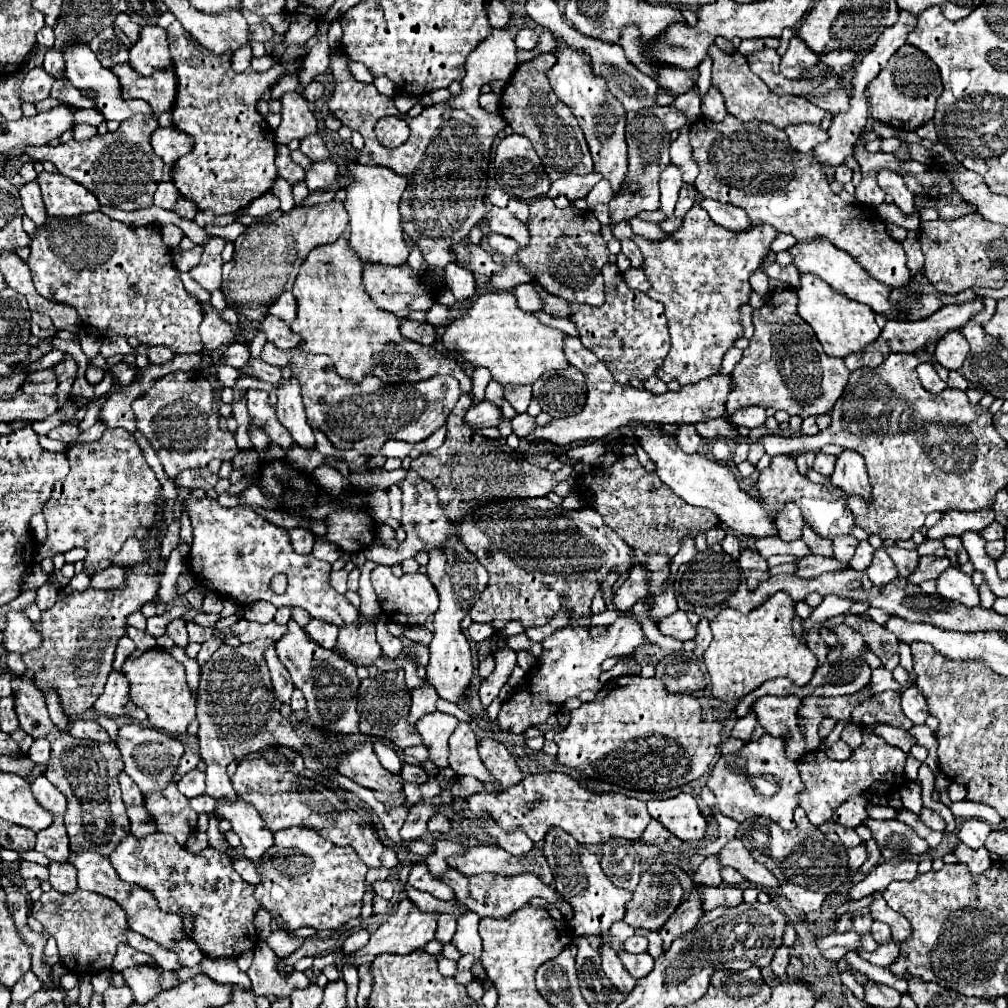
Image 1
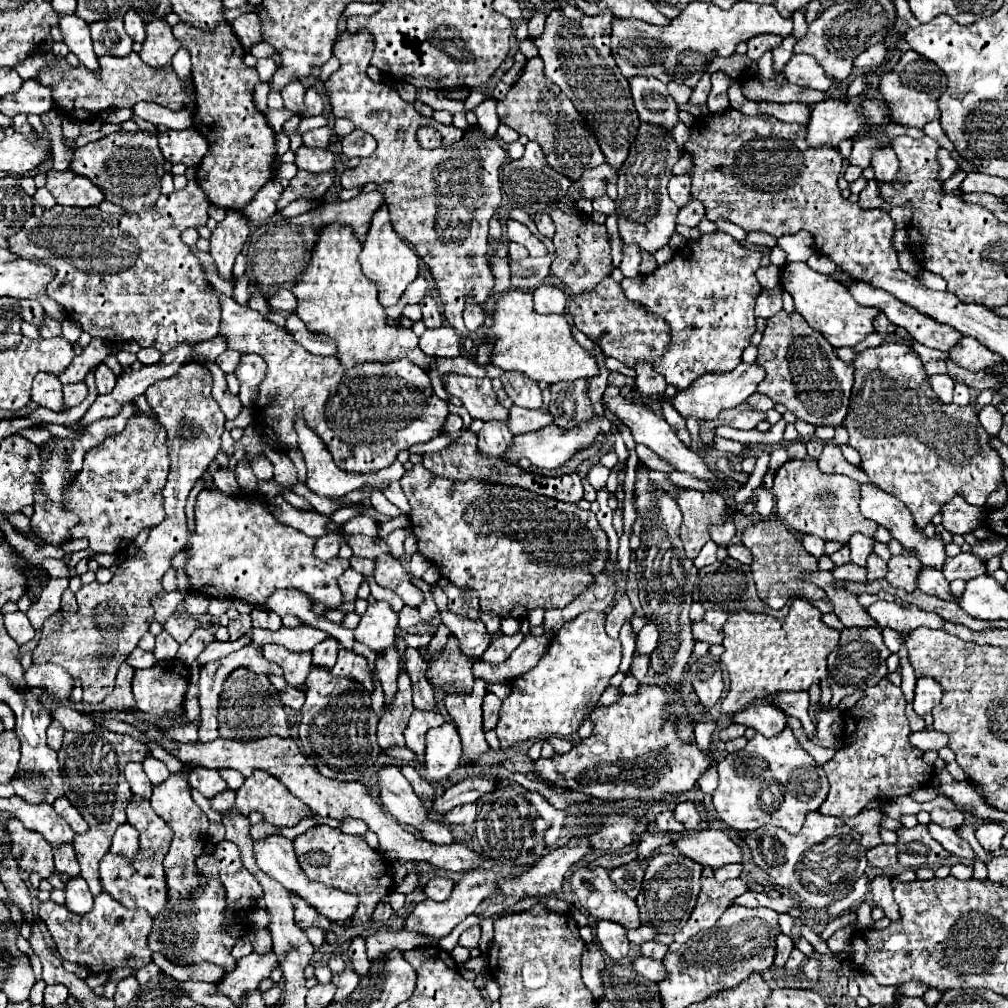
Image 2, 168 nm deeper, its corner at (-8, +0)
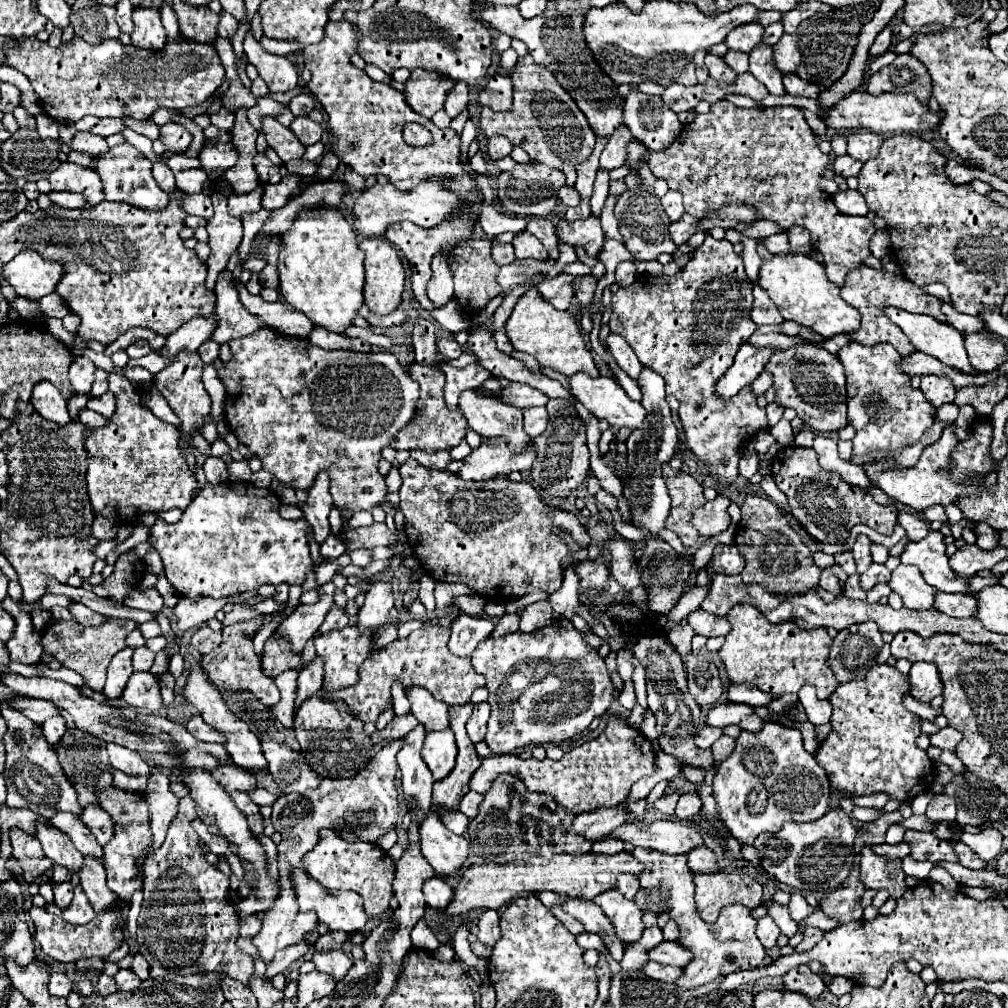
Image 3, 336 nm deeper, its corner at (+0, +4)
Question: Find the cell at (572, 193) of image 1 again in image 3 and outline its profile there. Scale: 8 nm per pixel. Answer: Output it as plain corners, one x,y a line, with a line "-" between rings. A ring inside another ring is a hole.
619,126
619,130
615,132
613,140
607,142
605,150
601,152
601,170
613,170
613,168
619,168
623,166
623,160
625,160
625,146
627,142
631,140
633,136
629,134
629,130
625,126

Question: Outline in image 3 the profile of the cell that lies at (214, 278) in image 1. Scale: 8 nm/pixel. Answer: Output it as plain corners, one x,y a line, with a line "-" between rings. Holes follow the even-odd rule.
221,192
211,194
215,214
207,222
207,232
209,232
209,246
211,246
211,256
207,258
207,268
209,268
209,278
217,278
221,270
225,270
227,260
233,252
237,252
241,238
243,238
243,224
241,218
233,218
227,212
227,196

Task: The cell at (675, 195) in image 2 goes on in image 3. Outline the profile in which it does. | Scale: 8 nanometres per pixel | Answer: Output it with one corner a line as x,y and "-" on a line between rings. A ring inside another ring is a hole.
669,190
663,198
661,198
661,204
663,204
663,208
665,208
665,212
667,212
667,216
669,216
669,220
673,222
673,220
677,220
677,218
681,218
683,216
683,196
677,192
677,190

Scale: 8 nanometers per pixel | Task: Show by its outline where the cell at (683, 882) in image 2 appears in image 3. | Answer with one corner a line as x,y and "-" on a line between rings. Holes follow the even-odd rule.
639,846
631,854
637,858
639,864
645,866
645,870
639,874
639,890
633,898
633,902
643,910
643,924
647,928
663,928
669,920
673,920
679,927
677,942
693,954
693,960
683,968
683,974
675,982
679,988
697,988
719,980
725,974
737,970
755,970
763,964
765,948
755,934
757,920
753,918
751,908
729,904
721,910
717,922
707,924
696,912
693,881
695,872
687,866
687,856
667,856
657,850

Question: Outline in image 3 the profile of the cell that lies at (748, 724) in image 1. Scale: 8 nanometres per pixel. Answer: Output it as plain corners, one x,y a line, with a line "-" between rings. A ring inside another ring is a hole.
703,726
701,732
695,736
695,744
699,748
711,748
711,744
723,736
723,730
721,728
715,728
715,726

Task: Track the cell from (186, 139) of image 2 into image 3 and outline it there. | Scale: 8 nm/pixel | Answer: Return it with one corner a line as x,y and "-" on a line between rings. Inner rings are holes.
177,124
161,126
161,142
167,146
171,154
183,154
191,144
191,134

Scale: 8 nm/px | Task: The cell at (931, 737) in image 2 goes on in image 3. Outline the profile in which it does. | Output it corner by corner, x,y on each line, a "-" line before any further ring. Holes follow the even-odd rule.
947,726
947,728
939,730
937,734
929,734
929,740
931,740
931,746
937,746
941,750
955,750
955,746
961,740
961,732

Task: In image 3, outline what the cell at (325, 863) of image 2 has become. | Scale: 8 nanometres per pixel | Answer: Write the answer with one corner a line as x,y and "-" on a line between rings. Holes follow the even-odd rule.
321,830
317,846
303,856
303,868
327,888
355,890
357,894
361,894
369,918
377,918
385,910
389,910
389,900
393,896
391,882
395,874
395,864
377,844
361,840
349,842
335,830

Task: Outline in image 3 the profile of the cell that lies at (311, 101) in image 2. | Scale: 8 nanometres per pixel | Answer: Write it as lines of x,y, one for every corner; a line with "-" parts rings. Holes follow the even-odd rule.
301,92
299,96
295,96
295,98
289,102
289,110
291,110
295,116
307,116
313,108
315,108
313,98
311,98
311,94
307,94
307,92

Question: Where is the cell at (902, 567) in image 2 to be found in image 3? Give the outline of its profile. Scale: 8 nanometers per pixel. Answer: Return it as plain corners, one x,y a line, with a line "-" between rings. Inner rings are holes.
899,564
891,574
889,586
893,592
897,592
903,598
903,604
907,608
931,608
933,606
935,588
925,582
917,566

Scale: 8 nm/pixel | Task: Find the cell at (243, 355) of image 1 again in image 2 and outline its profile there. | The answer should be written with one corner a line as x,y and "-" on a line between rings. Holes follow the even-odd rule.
225,350
223,354
217,356
217,366
219,366
225,374
229,374
229,372
233,372
233,370
237,368
239,358
241,358
239,352
235,352
235,350

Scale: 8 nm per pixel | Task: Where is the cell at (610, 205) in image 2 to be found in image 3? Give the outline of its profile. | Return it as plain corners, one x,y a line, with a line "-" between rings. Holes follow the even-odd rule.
561,188
559,190
559,200
563,202
563,204
567,204
567,206
577,206
577,204
581,204
581,196
577,194
577,190
575,188

